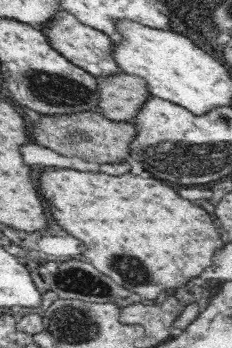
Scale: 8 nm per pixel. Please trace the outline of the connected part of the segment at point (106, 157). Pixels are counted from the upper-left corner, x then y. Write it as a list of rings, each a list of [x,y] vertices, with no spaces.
[[[83,111],[71,114],[40,115],[31,126],[31,140],[66,157],[77,157],[97,164],[128,162],[129,143],[136,137],[131,122],[113,121],[100,113]]]

